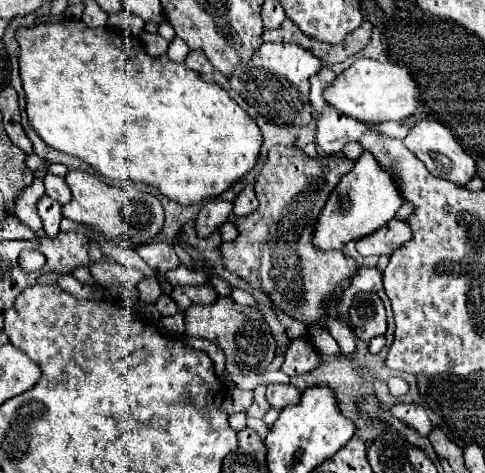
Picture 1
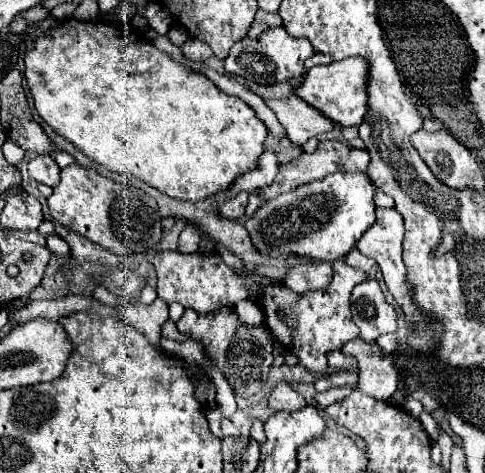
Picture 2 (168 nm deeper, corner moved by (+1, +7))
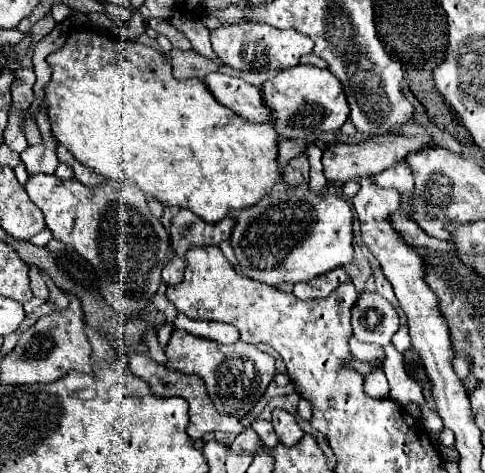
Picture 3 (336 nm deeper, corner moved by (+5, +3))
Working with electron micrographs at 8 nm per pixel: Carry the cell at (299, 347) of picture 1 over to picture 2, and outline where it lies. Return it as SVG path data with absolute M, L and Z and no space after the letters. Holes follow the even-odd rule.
M340 351L326 353L326 359L328 359L328 365L332 367L352 367L356 371L356 361L352 357L344 357Z

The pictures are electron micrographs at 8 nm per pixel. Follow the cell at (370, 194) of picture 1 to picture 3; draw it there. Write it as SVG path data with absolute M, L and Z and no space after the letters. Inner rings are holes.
M282 187L264 195L256 205L236 215L230 245L246 277L272 287L310 281L344 267L354 259L352 211L346 201L326 193L318 197L304 187Z

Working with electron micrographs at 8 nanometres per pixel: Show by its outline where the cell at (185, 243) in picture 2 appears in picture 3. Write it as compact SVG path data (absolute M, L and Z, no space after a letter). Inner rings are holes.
M174 257L168 265L164 265L164 269L162 269L162 281L166 285L178 285L182 281L184 269L186 269L186 261L180 259L180 257Z

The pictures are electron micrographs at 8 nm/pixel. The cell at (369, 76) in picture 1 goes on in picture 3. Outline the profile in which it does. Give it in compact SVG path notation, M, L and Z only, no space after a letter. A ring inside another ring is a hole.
M296 65L292 69L282 69L270 81L264 81L262 97L272 109L272 125L284 139L304 139L312 133L340 131L342 123L348 119L348 103L344 89L328 69L318 69L314 65Z

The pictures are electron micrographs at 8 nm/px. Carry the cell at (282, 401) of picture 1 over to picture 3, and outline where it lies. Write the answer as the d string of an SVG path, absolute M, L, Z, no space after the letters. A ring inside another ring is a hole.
M282 409L272 411L272 427L274 427L280 443L288 445L288 447L296 445L296 441L300 441L300 437L304 435L304 431L298 427L296 419Z

